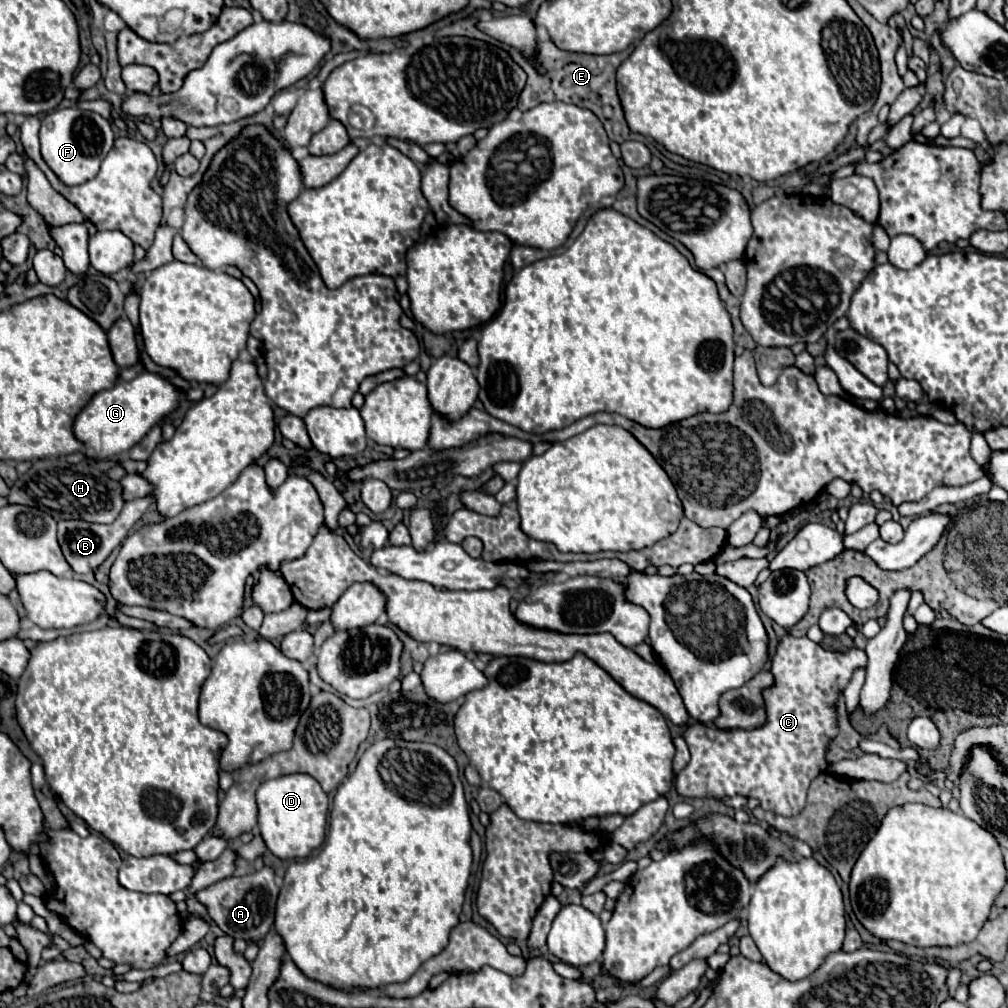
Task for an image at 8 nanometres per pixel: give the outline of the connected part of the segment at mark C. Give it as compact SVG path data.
M785 633L777 645L777 653L771 659L771 673L775 677L773 685L763 689L767 719L755 729L715 729L703 723L693 723L685 729L685 741L691 751L689 765L675 779L675 789L683 797L699 799L725 799L725 797L755 797L761 801L763 809L775 811L779 815L797 815L805 807L805 795L813 779L817 779L827 769L827 747L839 735L837 721L837 699L839 693L849 685L855 669L867 667L867 655L863 649L849 649L847 653L827 651L809 637L793 637Z

